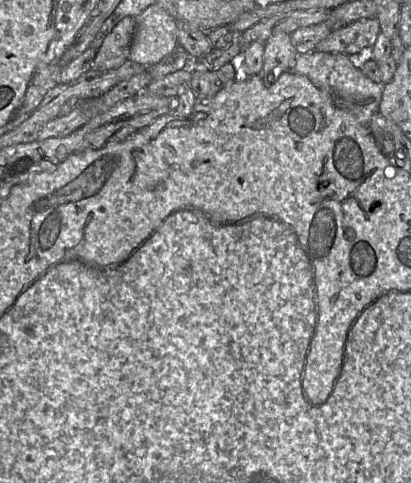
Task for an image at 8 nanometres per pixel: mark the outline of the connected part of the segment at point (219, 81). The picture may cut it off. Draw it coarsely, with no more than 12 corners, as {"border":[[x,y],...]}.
{"border":[[232,62],[216,71],[194,69],[188,88],[212,98],[235,82]]}

